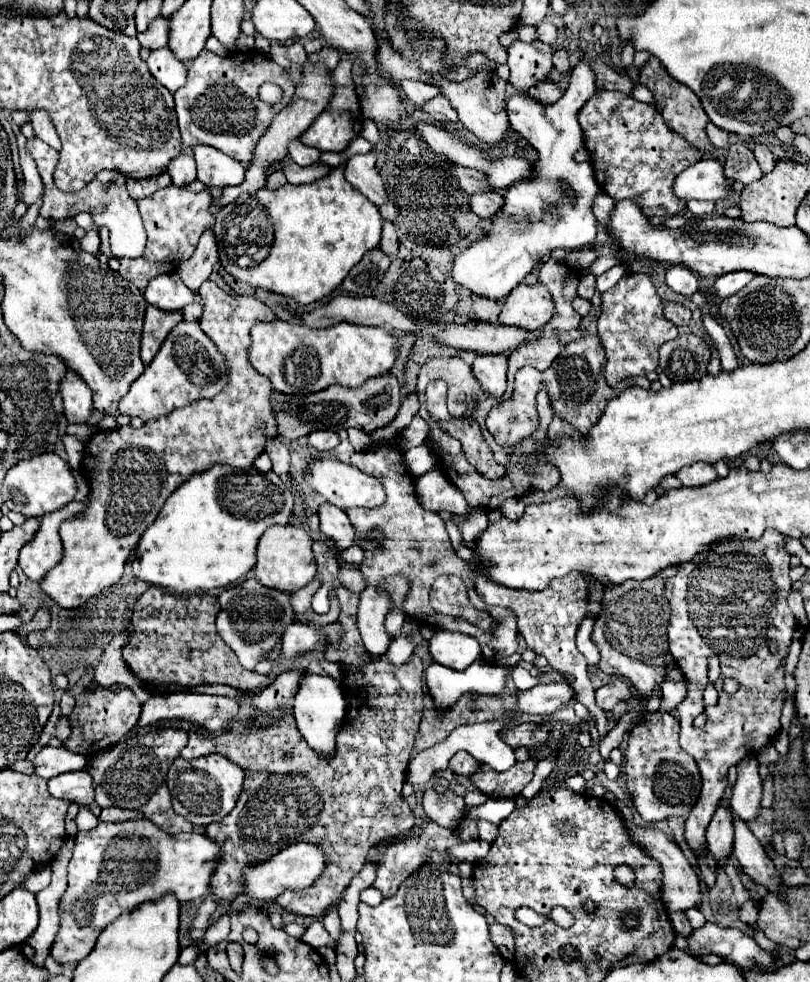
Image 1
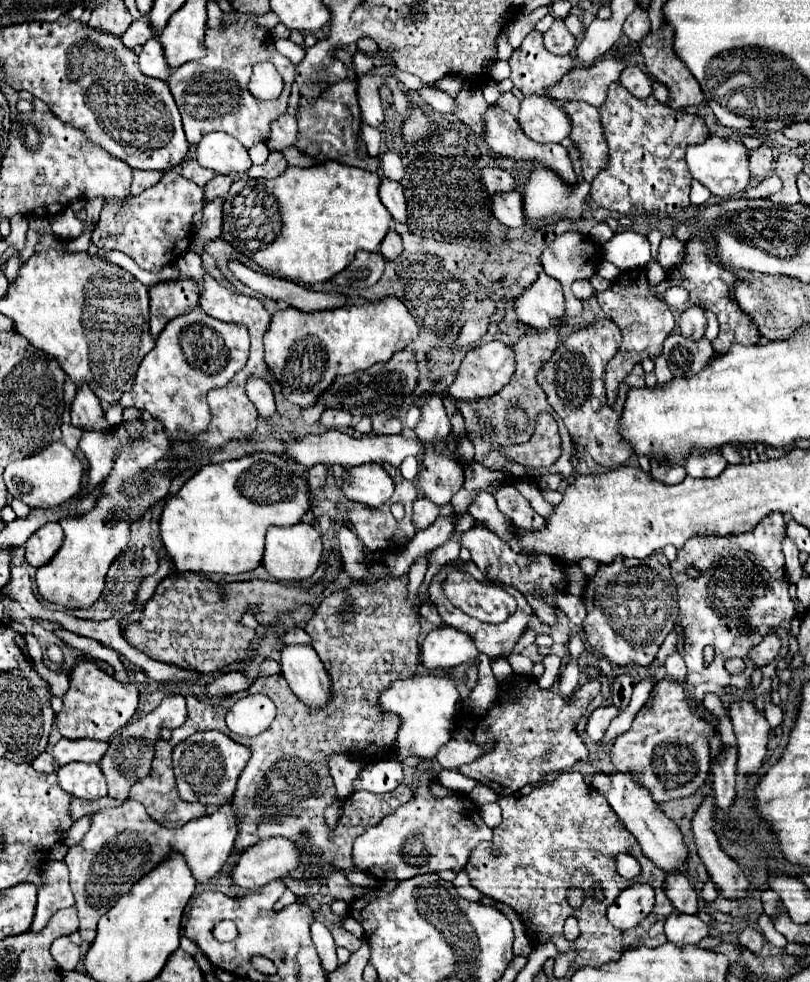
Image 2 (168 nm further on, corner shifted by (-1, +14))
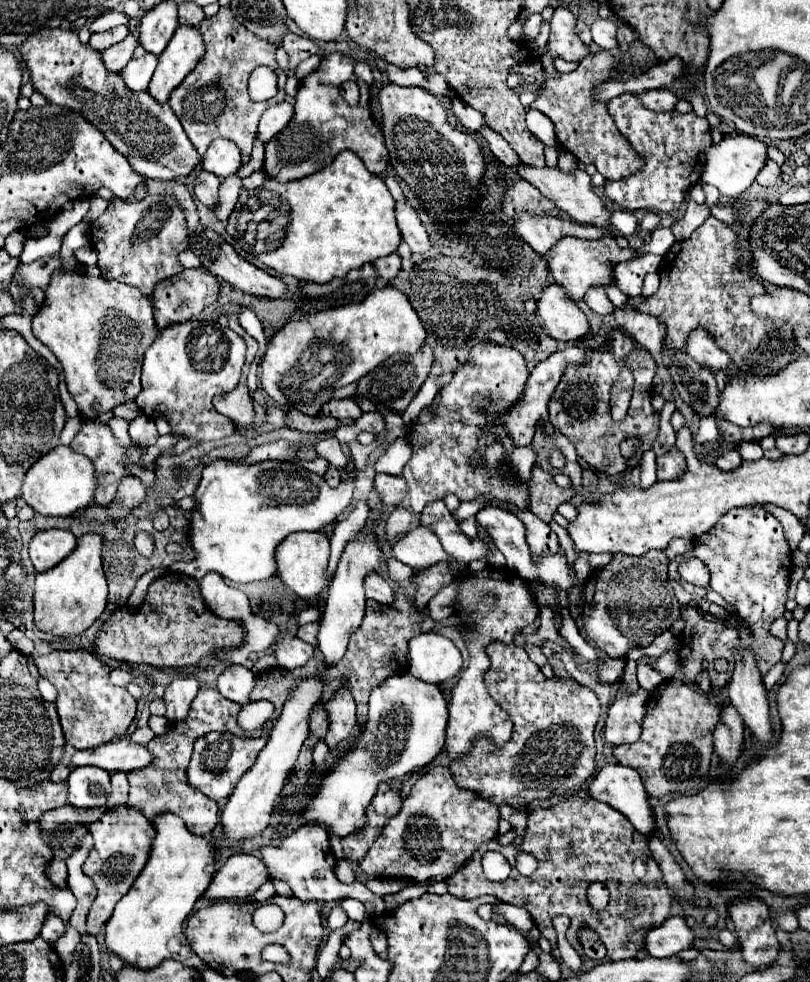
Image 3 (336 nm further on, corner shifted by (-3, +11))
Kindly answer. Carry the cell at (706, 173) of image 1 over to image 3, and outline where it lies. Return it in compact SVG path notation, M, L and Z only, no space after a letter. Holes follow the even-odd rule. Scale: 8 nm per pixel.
M729 134L723 136L723 140L719 144L711 144L705 150L705 164L701 170L701 182L703 184L713 184L721 196L741 196L753 182L755 176L759 174L761 166L767 160L767 146L751 136L745 134Z

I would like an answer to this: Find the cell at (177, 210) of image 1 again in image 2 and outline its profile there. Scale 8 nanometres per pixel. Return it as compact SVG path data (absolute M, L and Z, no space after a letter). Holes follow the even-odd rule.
M171 169L165 171L157 185L141 195L125 197L125 201L107 201L93 229L91 241L99 249L123 251L141 269L157 271L161 265L175 263L187 251L193 235L193 215L201 211L203 205L203 189Z

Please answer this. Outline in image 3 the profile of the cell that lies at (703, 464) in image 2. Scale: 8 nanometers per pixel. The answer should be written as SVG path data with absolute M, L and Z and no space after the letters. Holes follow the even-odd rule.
M723 450L723 452L719 452L713 460L713 466L715 468L719 468L721 472L731 472L731 470L735 470L737 466L741 466L741 456L739 456L739 452L737 450Z

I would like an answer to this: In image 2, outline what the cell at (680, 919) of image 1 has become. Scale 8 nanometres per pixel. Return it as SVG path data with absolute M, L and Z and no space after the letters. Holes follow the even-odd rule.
M675 871L667 875L663 891L675 909L681 909L683 913L697 913L697 893L685 871Z

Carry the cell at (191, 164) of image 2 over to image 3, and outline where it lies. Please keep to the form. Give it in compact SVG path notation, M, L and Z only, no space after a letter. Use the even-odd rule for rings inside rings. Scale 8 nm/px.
M201 170L199 176L195 178L195 184L193 184L195 198L205 206L215 206L219 186L221 186L221 180L215 174Z

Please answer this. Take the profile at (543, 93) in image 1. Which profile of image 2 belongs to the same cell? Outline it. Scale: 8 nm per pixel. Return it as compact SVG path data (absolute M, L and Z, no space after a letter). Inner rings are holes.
M603 59L593 67L575 67L561 79L561 83L549 89L549 95L561 101L585 101L599 107L605 103L609 85L619 81L623 69L625 65L619 59Z

